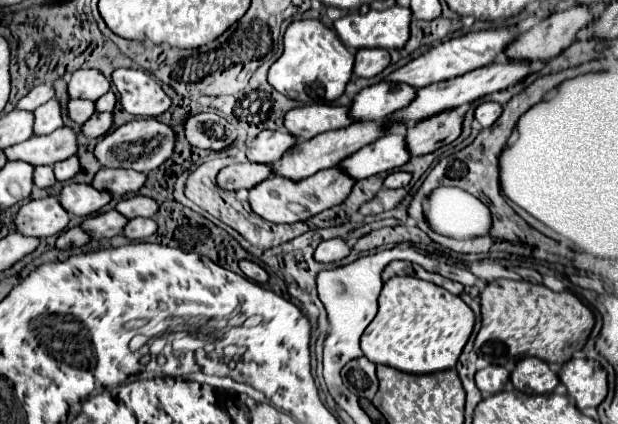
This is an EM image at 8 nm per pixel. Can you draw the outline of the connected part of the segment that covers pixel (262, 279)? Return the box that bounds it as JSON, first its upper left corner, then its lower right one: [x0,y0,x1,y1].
[239,260,269,284]

